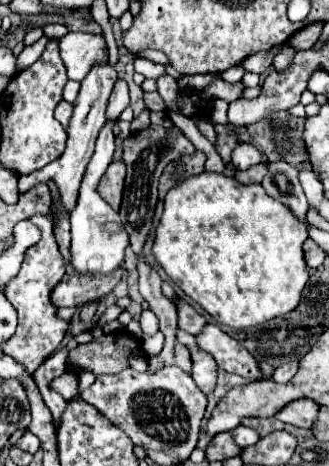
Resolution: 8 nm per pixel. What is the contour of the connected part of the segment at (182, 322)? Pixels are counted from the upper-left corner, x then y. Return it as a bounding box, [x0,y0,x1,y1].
[162,281,206,335]

